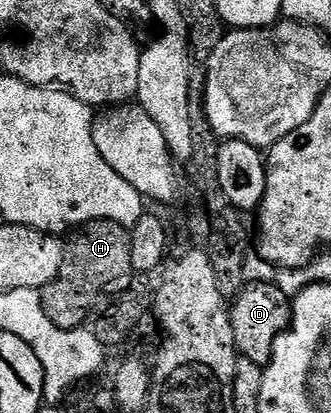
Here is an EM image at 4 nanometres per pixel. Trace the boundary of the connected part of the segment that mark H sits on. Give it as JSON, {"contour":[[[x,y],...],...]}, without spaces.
{"contour":[[[94,220],[82,225],[76,232],[79,233],[72,238],[71,244],[69,240],[66,245],[63,265],[57,278],[53,278],[53,282],[49,282],[41,292],[47,317],[59,328],[68,327],[67,316],[86,317],[94,309],[101,298],[103,290],[100,288],[105,281],[110,289],[115,290],[133,276],[128,225],[112,220]]]}

